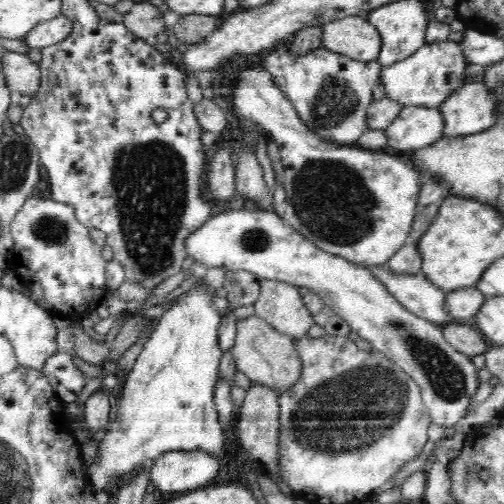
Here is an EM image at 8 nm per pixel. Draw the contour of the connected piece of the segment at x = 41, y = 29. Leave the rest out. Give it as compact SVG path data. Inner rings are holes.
M60 14L56 18L36 25L26 36L23 36L23 39L31 49L41 49L62 42L71 32L71 19Z

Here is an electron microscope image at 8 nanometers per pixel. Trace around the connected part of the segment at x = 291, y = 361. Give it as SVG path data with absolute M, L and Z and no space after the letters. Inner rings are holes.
M255 314L248 319L237 320L236 330L231 352L237 370L244 372L252 382L270 387L278 393L298 382L303 364L296 352L294 340L290 336L278 332Z

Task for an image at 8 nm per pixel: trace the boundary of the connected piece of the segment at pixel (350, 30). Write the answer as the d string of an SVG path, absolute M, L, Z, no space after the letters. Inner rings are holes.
M359 15L346 16L322 27L320 48L344 54L352 60L362 62L377 60L383 40L368 19Z

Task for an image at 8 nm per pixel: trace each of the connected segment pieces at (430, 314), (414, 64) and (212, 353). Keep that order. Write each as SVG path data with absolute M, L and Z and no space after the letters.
M370 266L368 269L370 272L374 273L379 280L382 280L383 283L386 284L387 291L390 292L391 295L404 306L404 308L412 312L414 315L441 325L448 322L454 322L451 314L448 314L446 292L430 282L423 274L394 274L388 271L388 268L385 266Z
M455 41L425 43L412 56L394 64L383 66L379 83L384 86L385 96L398 100L402 106L423 105L426 108L438 107L464 84L466 54L462 44Z
M202 286L202 288L198 288L198 290L192 290L192 292L184 294L184 298L182 298L174 308L170 308L170 310L166 310L160 314L162 315L162 320L158 323L158 328L153 330L154 334L151 334L148 341L144 344L141 353L133 365L134 370L131 370L127 374L126 386L122 386L122 396L120 396L118 400L116 416L114 416L114 420L106 426L106 434L104 434L104 438L100 441L100 446L98 446L98 458L96 458L93 465L88 469L91 487L95 488L98 492L104 490L106 486L108 486L112 480L116 480L116 478L134 475L142 466L149 467L156 458L163 456L166 452L202 451L218 458L218 460L221 460L220 456L224 453L224 428L222 428L218 420L218 413L216 412L213 399L213 392L214 388L216 388L216 380L218 379L218 365L224 353L221 351L218 340L218 329L222 321L220 321L218 311L212 308L212 294L208 294L208 286Z

